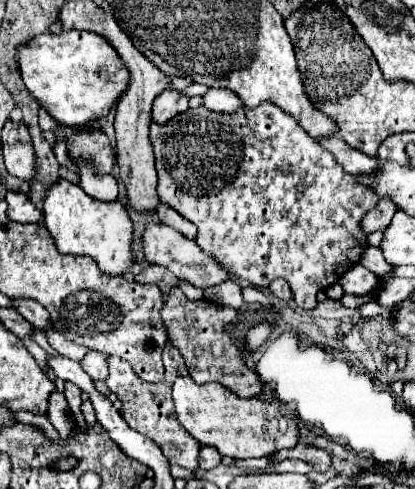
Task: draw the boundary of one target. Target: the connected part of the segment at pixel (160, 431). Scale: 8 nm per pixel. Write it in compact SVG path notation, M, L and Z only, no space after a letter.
M167 344L163 350L163 362L165 362L165 376L159 382L145 382L141 378L137 378L137 374L131 370L129 362L117 358L117 356L109 356L107 364L109 364L109 376L107 376L107 386L109 390L113 390L113 394L117 394L117 398L121 400L123 408L121 408L121 416L125 418L125 422L129 424L129 428L145 434L147 438L151 438L165 454L165 458L171 464L179 464L183 468L197 468L197 456L199 456L199 442L179 424L177 416L175 416L175 406L173 406L173 398L171 398L171 386L175 382L177 376L185 376L187 368L183 362L183 356L177 352L177 348L173 344Z

